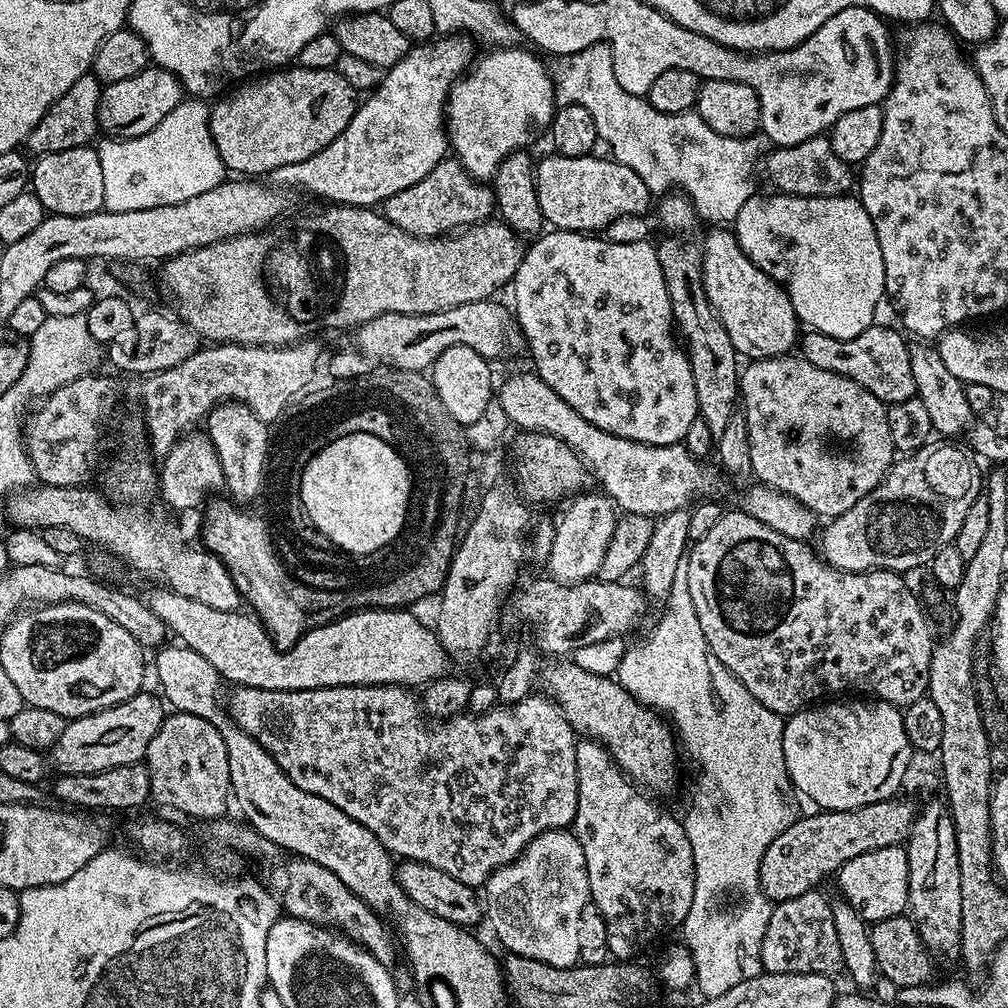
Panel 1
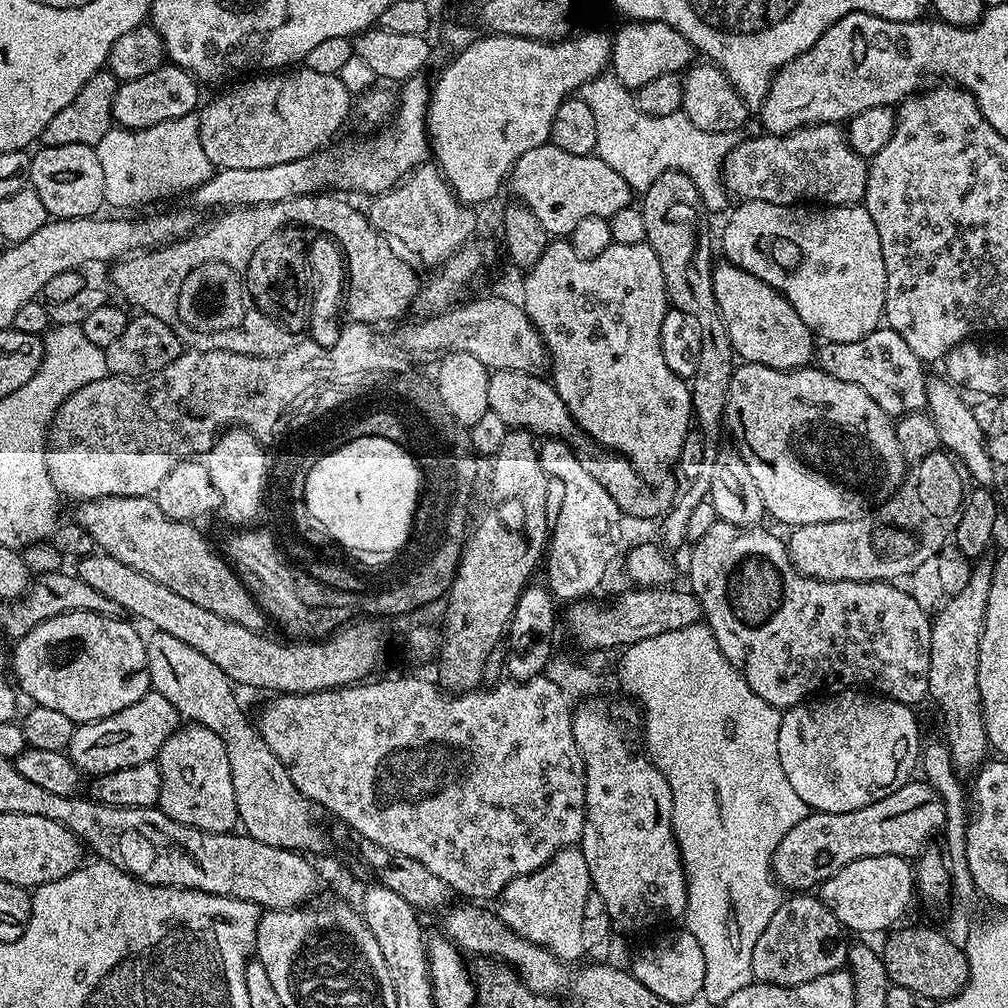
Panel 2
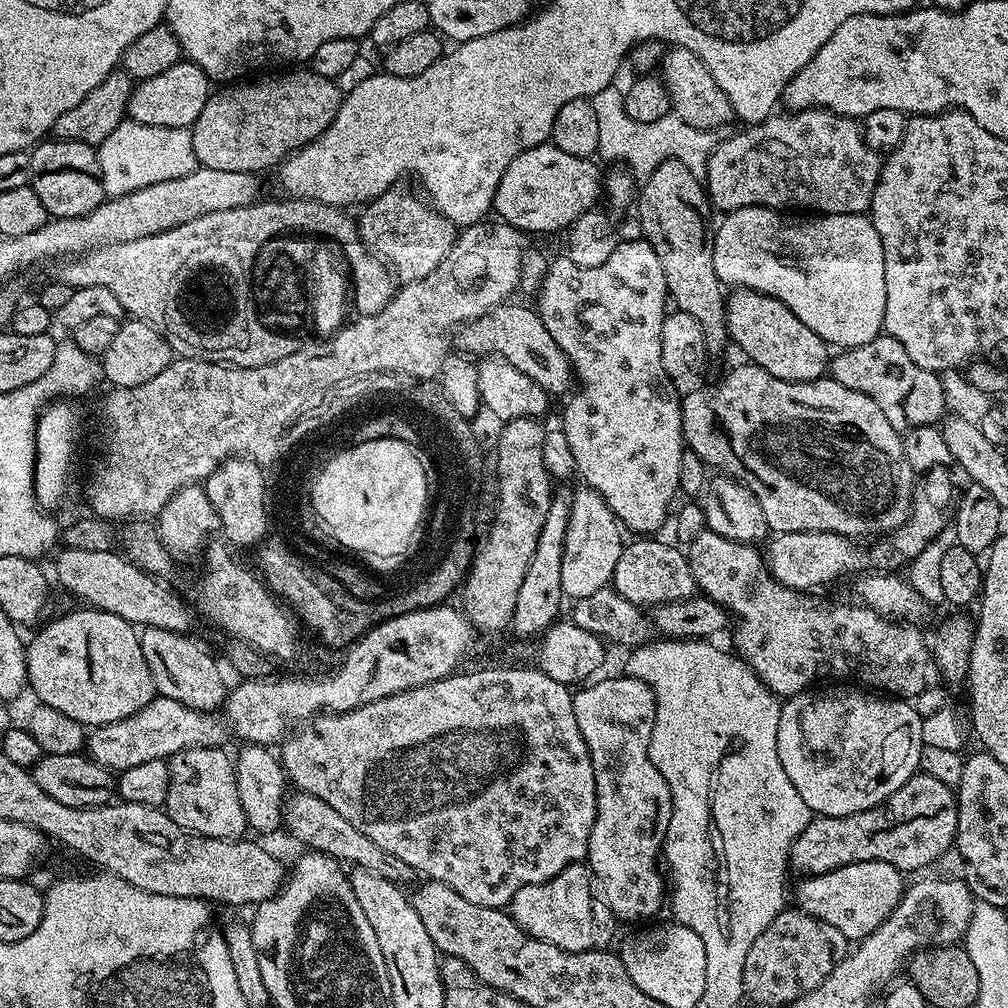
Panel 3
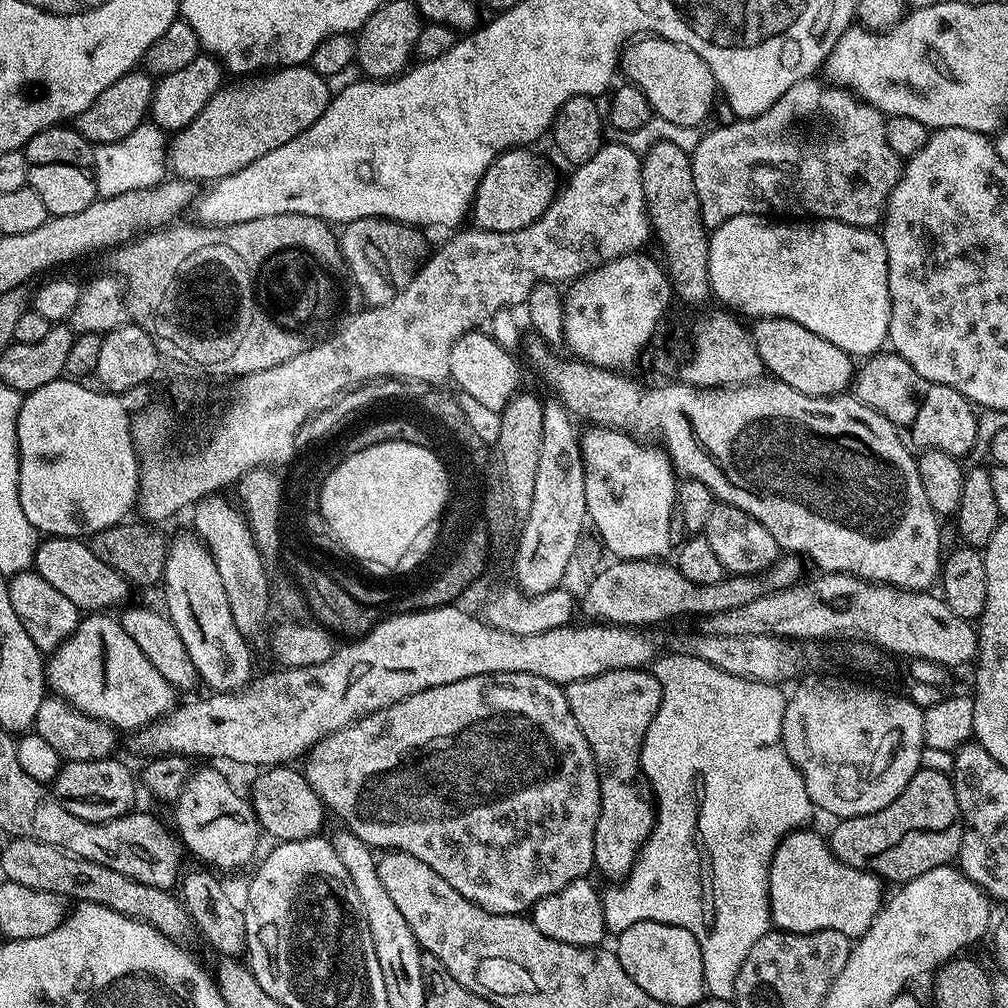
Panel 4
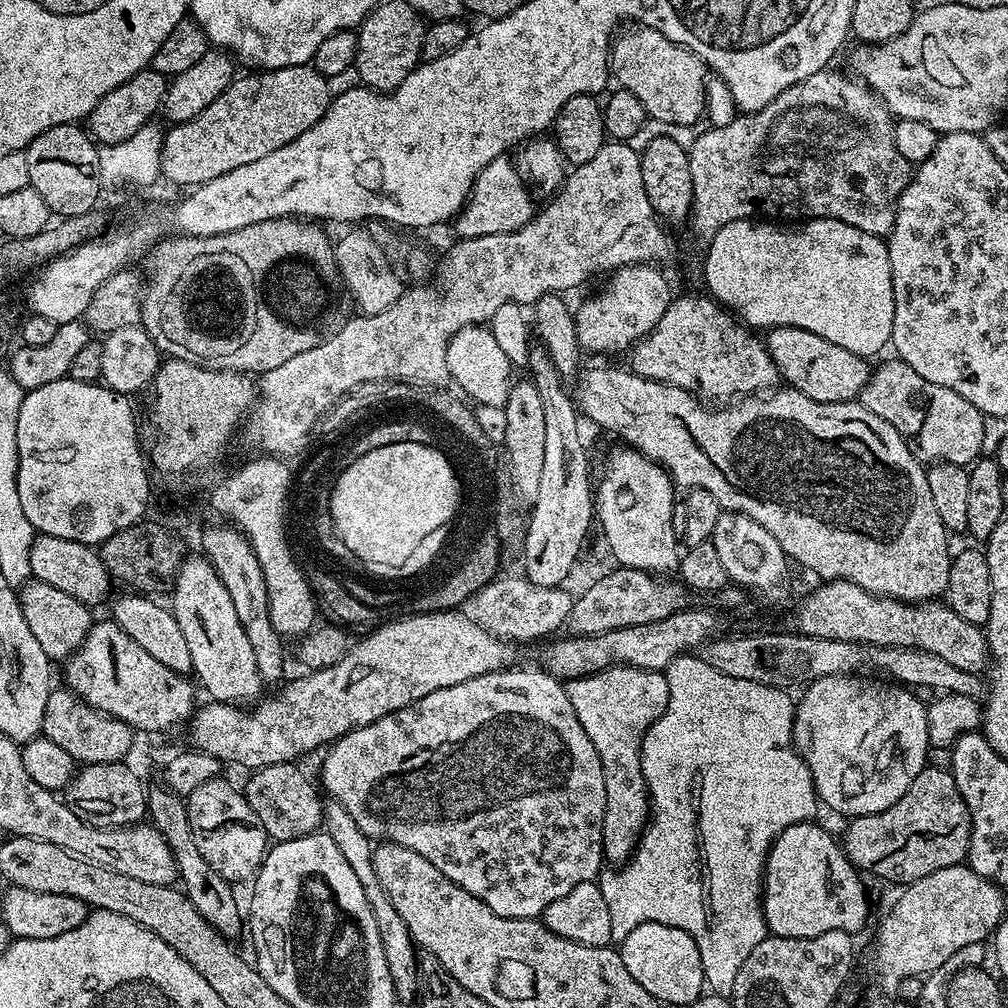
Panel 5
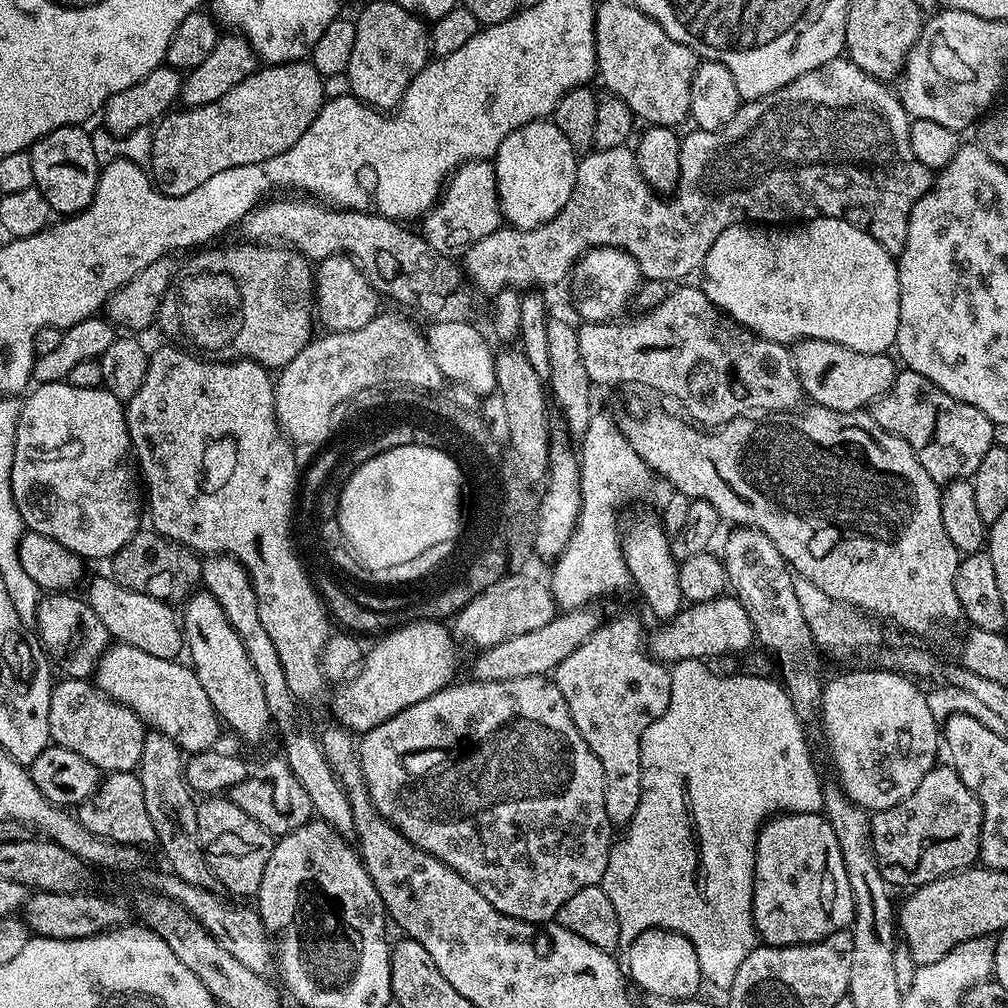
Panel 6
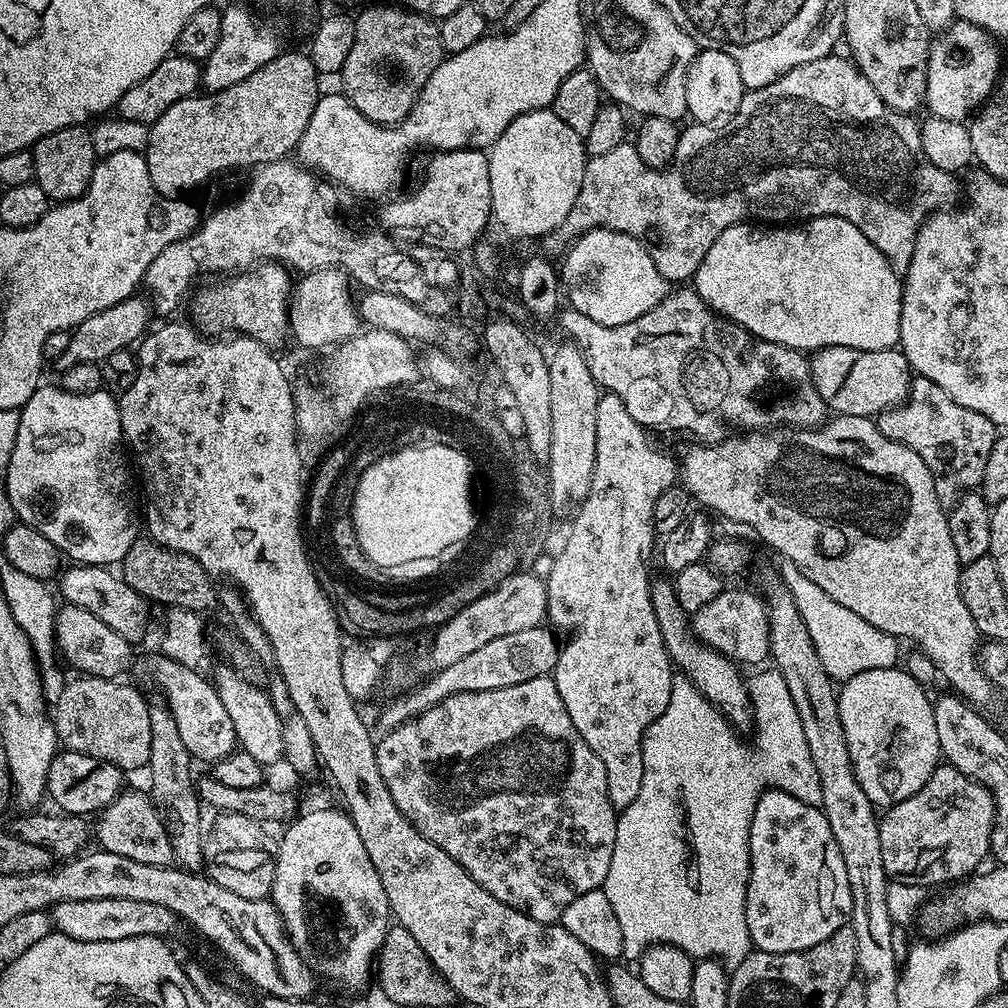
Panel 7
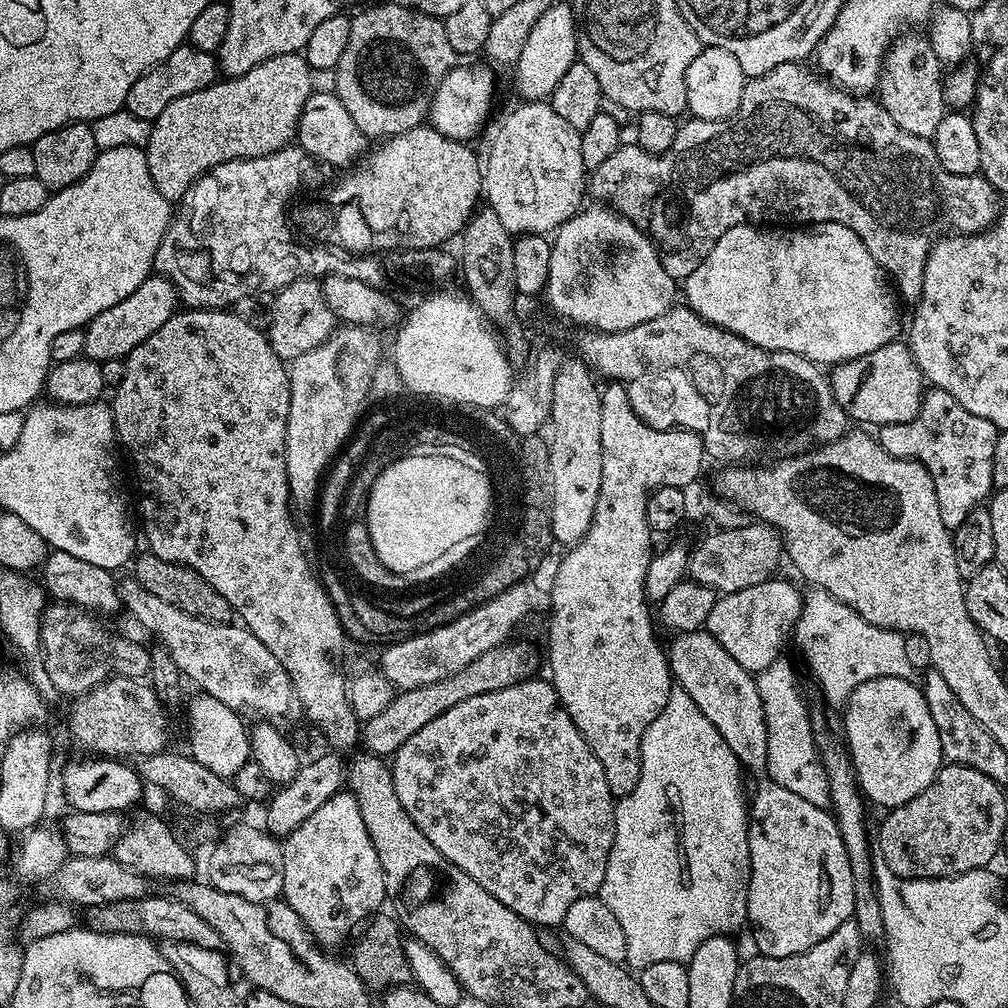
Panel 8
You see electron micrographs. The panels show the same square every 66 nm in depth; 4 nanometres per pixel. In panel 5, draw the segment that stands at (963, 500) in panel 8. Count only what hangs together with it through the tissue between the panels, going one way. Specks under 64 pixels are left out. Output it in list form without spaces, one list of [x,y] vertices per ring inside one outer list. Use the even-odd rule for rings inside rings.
[[[891,358],[885,364],[871,369],[868,381],[858,397],[858,402],[878,414],[906,442],[906,446],[921,462],[941,462],[968,466],[981,455],[984,448],[984,423],[986,417],[962,394],[954,394],[946,386],[926,382],[914,366],[905,360]]]

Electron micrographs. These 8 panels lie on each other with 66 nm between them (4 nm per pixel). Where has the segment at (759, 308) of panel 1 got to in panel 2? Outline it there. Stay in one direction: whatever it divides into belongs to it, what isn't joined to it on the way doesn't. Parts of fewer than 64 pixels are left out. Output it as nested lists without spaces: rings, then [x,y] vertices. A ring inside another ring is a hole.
[[[717,263],[712,270],[714,298],[718,298],[718,310],[726,322],[726,330],[730,334],[735,355],[745,364],[761,364],[778,370],[809,367],[814,360],[814,334],[808,329],[806,322],[798,318],[798,310],[790,306],[790,302],[781,292],[762,282],[762,278],[754,278],[754,274],[742,270],[737,264],[723,263]]]

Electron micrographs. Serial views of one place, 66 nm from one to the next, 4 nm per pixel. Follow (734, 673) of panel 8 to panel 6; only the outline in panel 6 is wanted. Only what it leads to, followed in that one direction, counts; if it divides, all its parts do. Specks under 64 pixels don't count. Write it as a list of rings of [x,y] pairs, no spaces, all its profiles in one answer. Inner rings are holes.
[[[659,519],[636,520],[622,532],[624,561],[628,566],[631,581],[640,590],[648,608],[657,616],[657,621],[667,622],[676,616],[685,603],[680,589],[680,564],[672,556],[670,537]]]

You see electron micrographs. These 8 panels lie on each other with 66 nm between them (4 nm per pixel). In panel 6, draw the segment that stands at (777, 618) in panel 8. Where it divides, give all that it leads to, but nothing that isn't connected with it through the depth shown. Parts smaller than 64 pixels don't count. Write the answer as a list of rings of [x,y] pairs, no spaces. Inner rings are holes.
[[[713,595],[711,600],[698,600],[681,607],[680,612],[671,620],[661,623],[647,633],[646,647],[654,660],[671,666],[678,660],[704,660],[708,656],[728,656],[731,652],[744,652],[751,644],[754,644],[754,631],[750,614],[746,612],[740,600],[735,595],[720,596]]]

